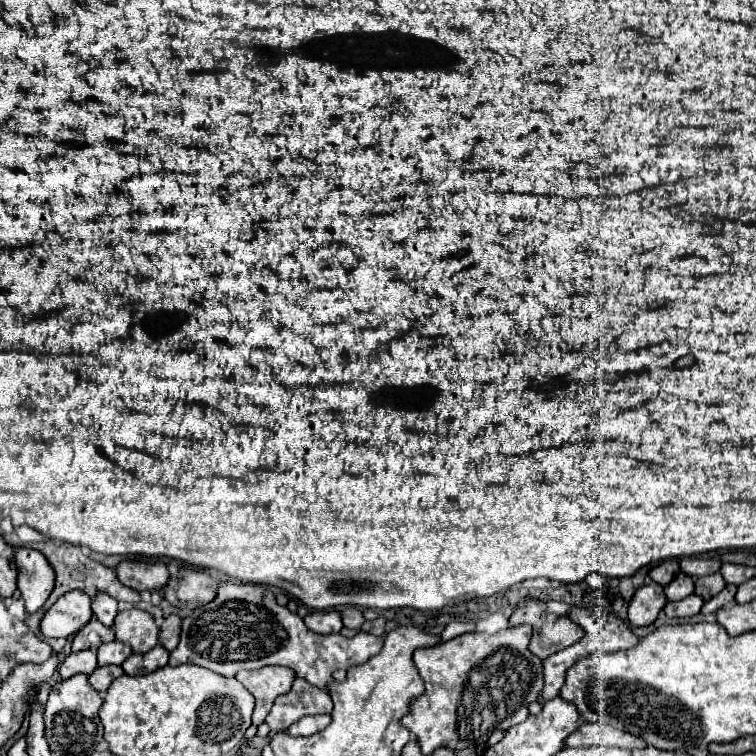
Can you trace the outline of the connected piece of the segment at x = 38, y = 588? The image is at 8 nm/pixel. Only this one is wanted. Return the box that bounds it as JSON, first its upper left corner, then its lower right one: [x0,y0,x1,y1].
[16,548,54,614]

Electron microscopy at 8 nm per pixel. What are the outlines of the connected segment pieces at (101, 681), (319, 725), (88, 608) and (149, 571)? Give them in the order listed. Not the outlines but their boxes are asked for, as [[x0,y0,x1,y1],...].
[[88,666,124,692],[284,714,332,736],[40,590,92,638],[116,560,168,592]]

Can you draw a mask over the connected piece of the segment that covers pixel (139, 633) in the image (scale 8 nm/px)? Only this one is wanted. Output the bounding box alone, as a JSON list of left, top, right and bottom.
[114,608,158,654]

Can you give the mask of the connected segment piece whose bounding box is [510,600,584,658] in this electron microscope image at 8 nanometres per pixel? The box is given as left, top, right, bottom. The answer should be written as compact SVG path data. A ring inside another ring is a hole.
M532 600L526 606L516 608L510 616L510 626L520 624L530 624L534 628L530 652L538 658L548 658L584 636L584 630L578 624L574 624L568 616L550 614L546 604L540 600Z

